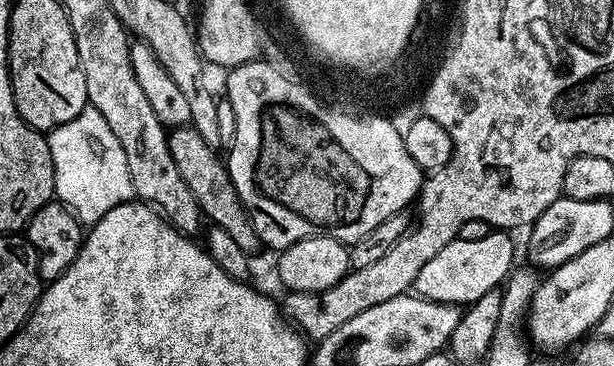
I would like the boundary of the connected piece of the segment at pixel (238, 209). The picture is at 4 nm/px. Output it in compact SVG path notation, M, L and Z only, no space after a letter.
M193 125L179 126L168 131L169 147L171 157L175 160L175 168L179 168L179 176L187 180L187 188L191 188L191 196L199 204L202 215L212 225L223 228L223 232L228 232L243 248L243 252L249 255L256 255L257 249L262 249L261 237L255 232L253 221L249 218L244 204L241 202L239 192L229 175L228 165L217 155L218 151L195 132Z

